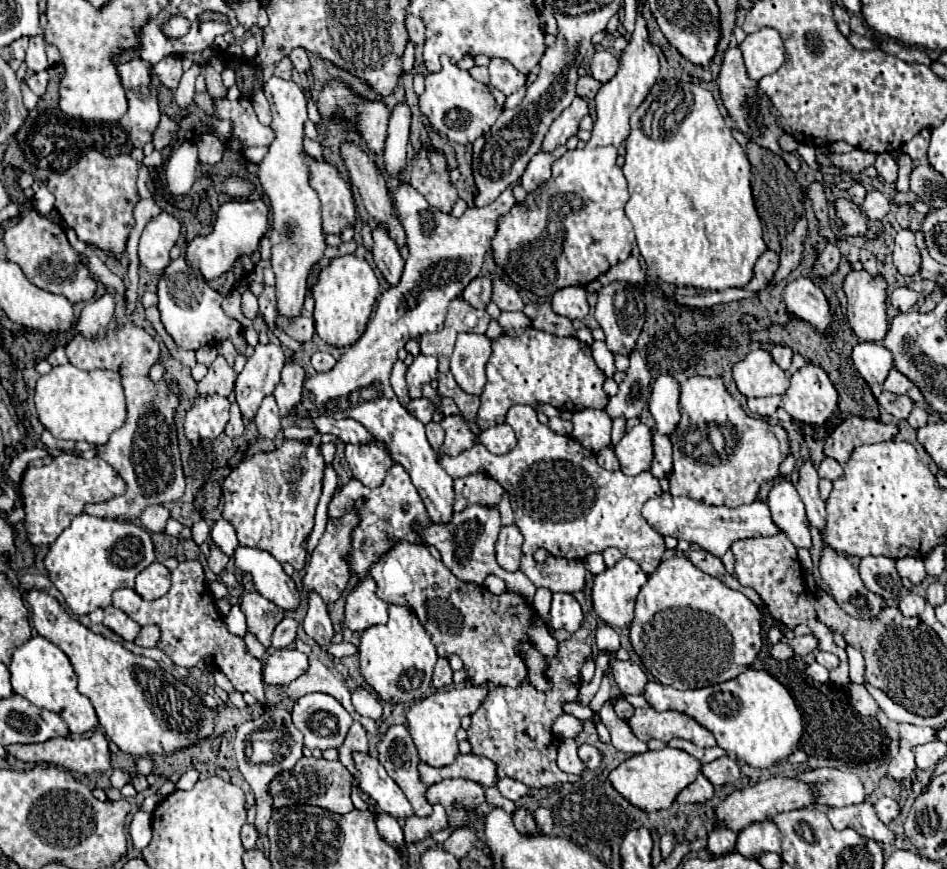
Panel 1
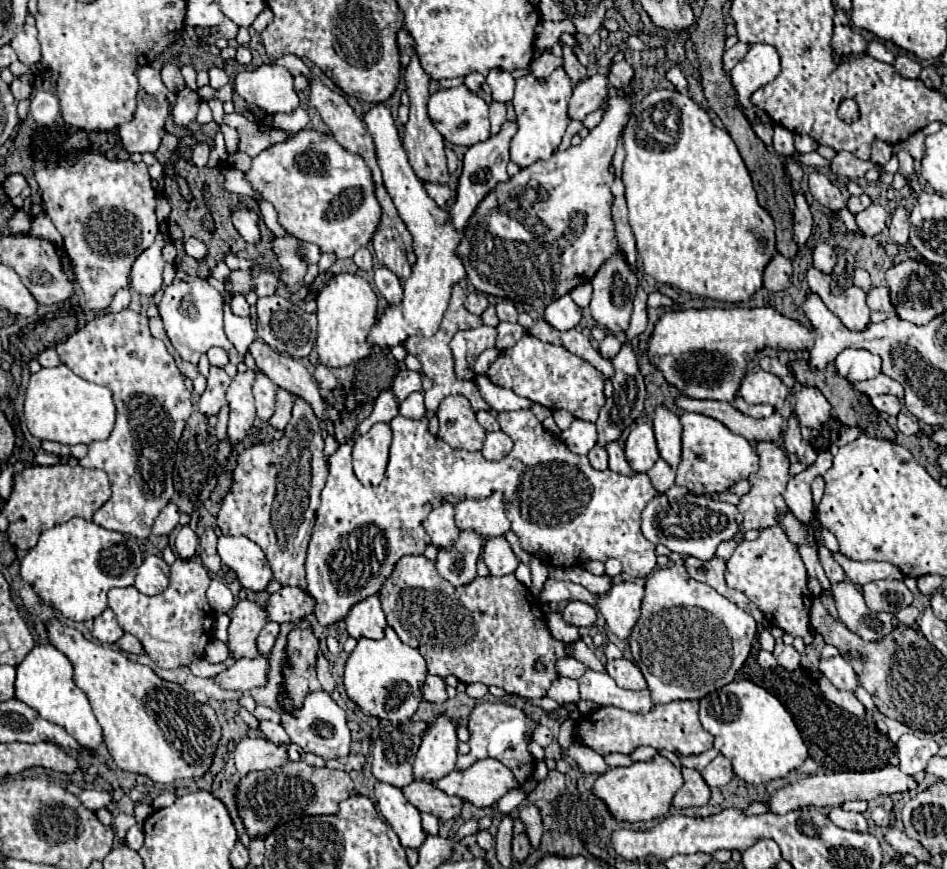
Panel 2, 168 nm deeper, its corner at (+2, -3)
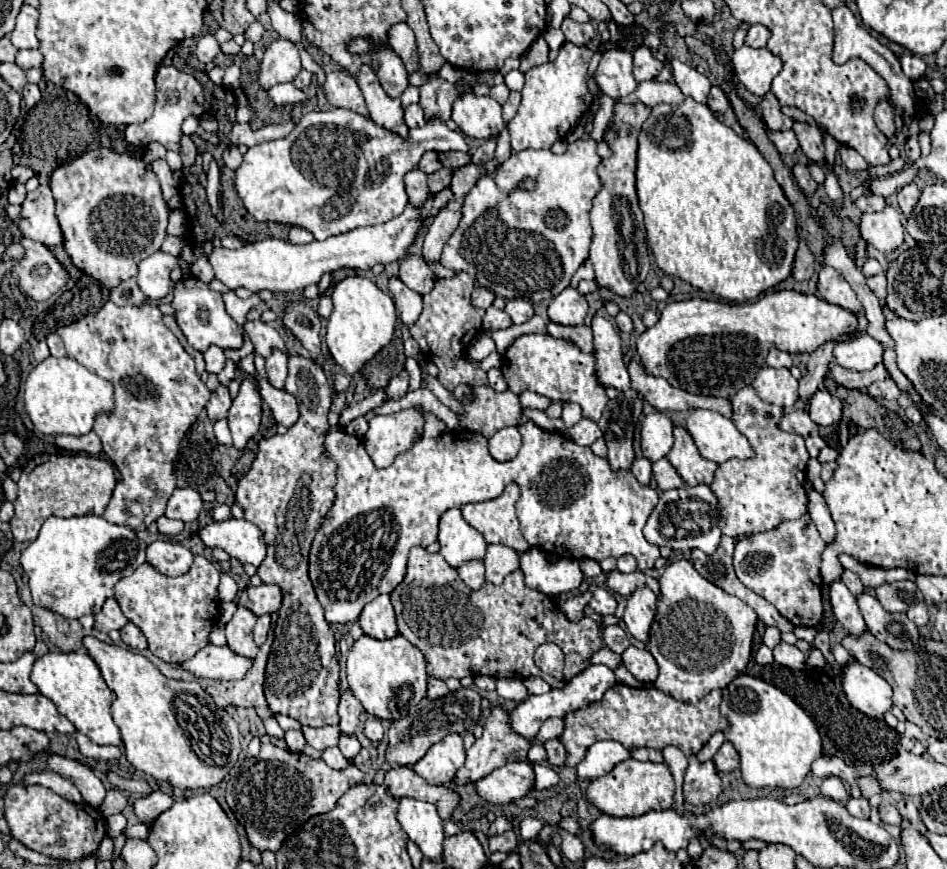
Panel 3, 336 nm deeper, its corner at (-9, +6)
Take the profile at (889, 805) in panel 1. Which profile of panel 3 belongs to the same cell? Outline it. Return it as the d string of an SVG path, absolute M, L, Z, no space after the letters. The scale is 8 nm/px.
M880 805L878 815L880 815L880 819L882 819L884 823L888 823L888 825L900 825L900 821L902 821L898 809L894 809L892 805Z

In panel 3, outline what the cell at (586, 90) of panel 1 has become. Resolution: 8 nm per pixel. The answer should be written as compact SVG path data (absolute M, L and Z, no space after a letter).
M566 15L562 21L562 33L568 41L574 41L576 45L586 45L596 35L596 29L590 23L576 23Z

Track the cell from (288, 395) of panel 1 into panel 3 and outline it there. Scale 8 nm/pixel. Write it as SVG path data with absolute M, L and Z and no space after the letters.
M256 374L255 377L258 383L260 383L260 395L268 403L268 407L272 409L272 415L274 415L276 423L280 423L284 427L292 427L298 421L298 417L300 417L296 399L290 393L286 393L286 391L274 389L260 375Z

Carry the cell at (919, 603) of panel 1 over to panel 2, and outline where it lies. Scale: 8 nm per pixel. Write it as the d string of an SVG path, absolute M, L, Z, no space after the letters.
M911 604L911 606L903 608L903 610L899 610L895 616L897 616L897 620L899 620L901 624L905 624L905 626L913 626L915 620L917 620L917 616L919 616L919 610Z

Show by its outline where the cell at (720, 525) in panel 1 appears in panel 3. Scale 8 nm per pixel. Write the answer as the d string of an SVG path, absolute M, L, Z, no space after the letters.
M708 485L664 491L660 493L660 501L648 517L642 533L648 543L658 547L670 547L674 551L700 549L706 555L712 555L722 535L722 515L718 509L718 501Z

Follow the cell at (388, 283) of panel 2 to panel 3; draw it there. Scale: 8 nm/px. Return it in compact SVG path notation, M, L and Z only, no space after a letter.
M398 277L390 279L390 293L392 293L394 305L396 305L396 311L402 319L402 323L414 325L422 313L422 297L418 293L414 293L412 289L408 289L406 285L402 285L402 281Z

